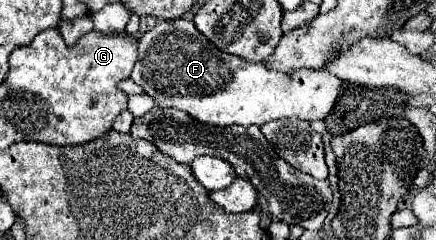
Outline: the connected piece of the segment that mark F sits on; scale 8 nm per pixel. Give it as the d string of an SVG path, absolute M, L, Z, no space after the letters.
M177 18L171 22L165 20L139 38L139 56L131 72L131 80L143 86L145 94L153 96L157 106L179 108L183 112L189 112L195 120L211 126L263 126L279 118L301 118L307 122L323 120L333 110L339 96L345 94L345 82L337 76L331 76L329 72L307 68L279 72L267 68L265 62L249 62L241 56L227 54L215 48L215 44L211 44L187 18Z

